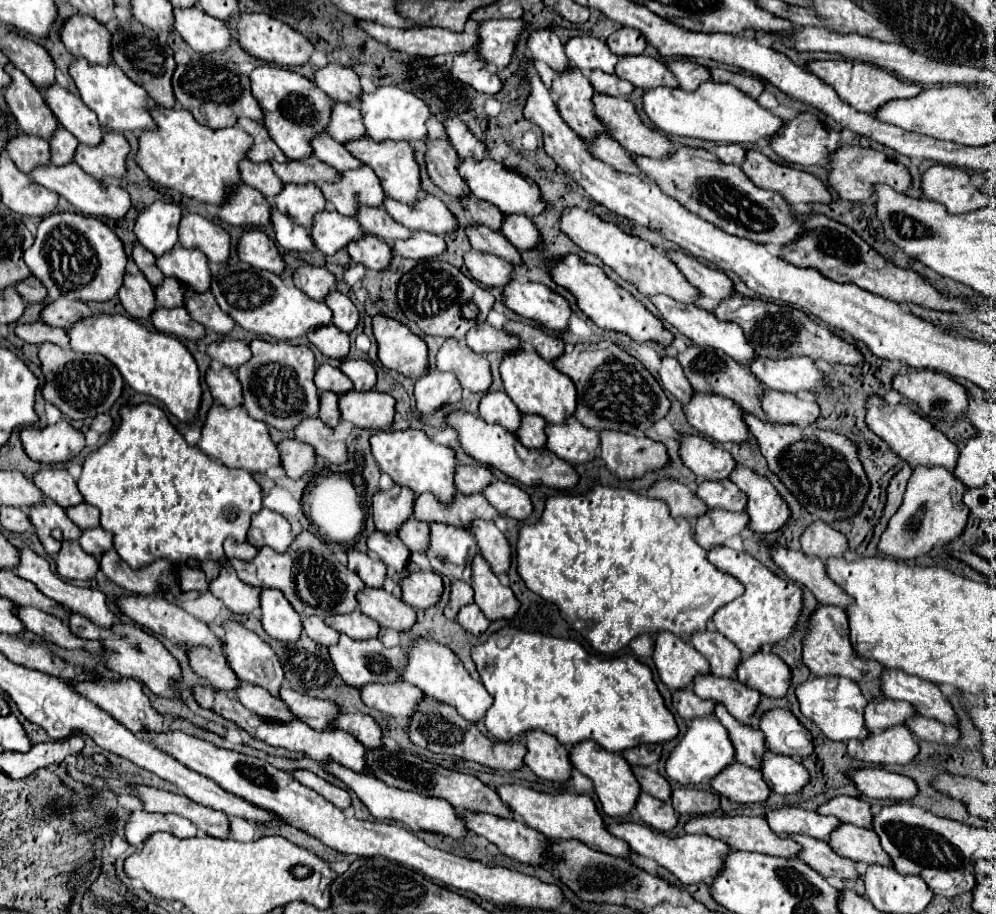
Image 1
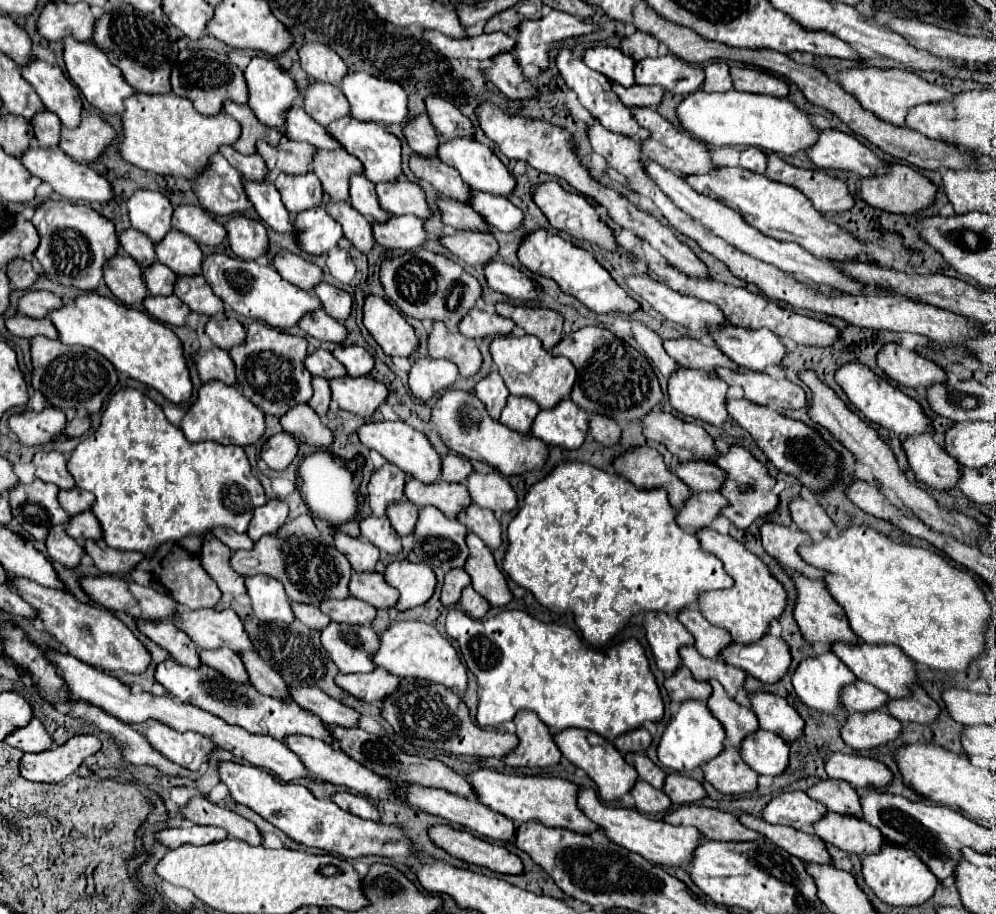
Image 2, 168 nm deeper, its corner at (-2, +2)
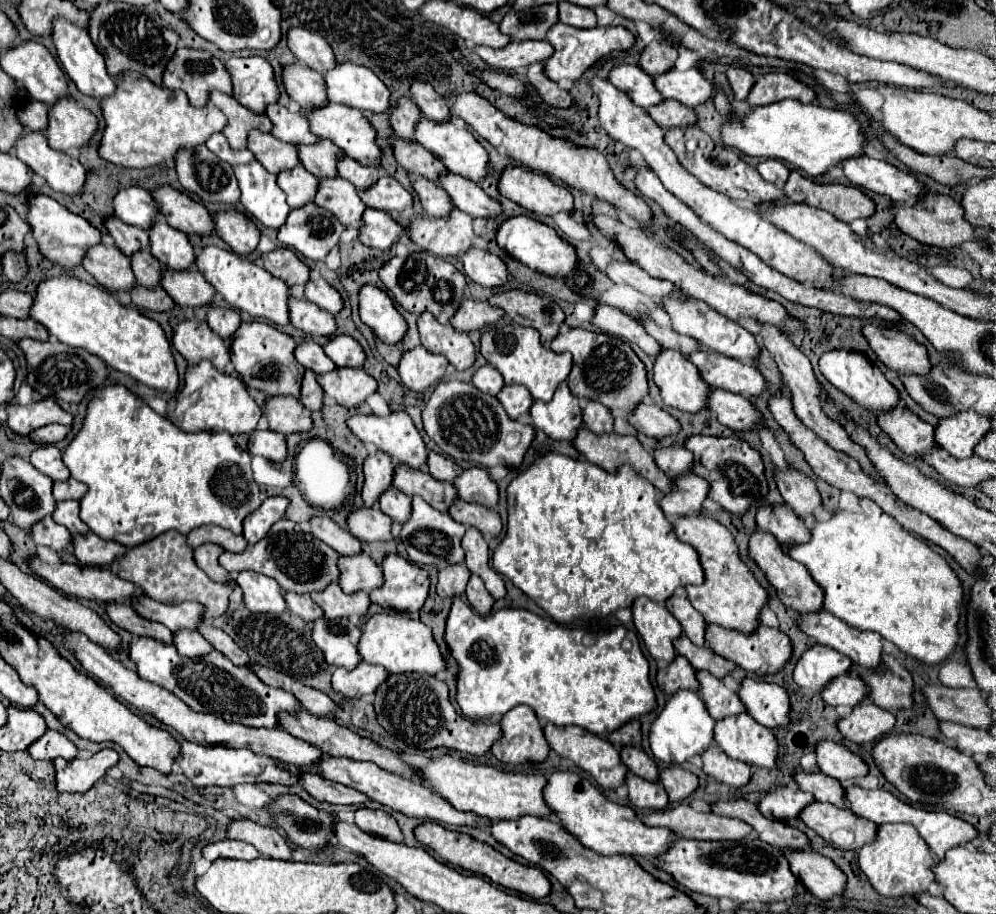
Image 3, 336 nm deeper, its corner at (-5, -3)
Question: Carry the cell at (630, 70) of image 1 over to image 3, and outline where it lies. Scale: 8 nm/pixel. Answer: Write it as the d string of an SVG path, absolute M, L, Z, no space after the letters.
M671 69L655 79L655 87L665 99L675 99L687 107L697 107L713 95L713 85L697 69Z

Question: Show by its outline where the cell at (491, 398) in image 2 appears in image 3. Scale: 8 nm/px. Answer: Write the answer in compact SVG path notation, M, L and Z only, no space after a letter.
M483 365L483 367L479 367L479 369L475 371L471 383L473 383L479 391L489 393L489 395L497 395L497 391L501 391L501 387L505 385L505 381L501 379L499 371L493 369L491 365Z

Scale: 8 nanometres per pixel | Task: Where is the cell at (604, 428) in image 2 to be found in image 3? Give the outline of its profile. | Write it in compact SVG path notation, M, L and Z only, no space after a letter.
M587 401L583 407L583 423L593 433L611 433L613 431L613 417L609 409L597 401Z

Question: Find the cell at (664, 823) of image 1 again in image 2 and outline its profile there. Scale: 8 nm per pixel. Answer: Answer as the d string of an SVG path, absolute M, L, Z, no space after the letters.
M636 782L630 794L636 800L636 808L646 814L666 814L672 806L670 798L656 788L650 788L646 782Z

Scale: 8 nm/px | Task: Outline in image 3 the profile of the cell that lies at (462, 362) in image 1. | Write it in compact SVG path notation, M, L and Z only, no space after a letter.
M429 311L421 313L417 319L421 345L431 353L441 353L447 361L463 371L475 363L475 347L467 333L455 331L451 325L441 325Z

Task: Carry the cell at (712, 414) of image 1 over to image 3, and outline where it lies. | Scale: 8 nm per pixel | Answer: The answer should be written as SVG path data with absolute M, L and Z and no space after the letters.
M661 347L653 361L653 381L665 405L689 413L697 413L705 407L711 389L707 383L701 383L697 367L693 367L683 353L665 347Z

